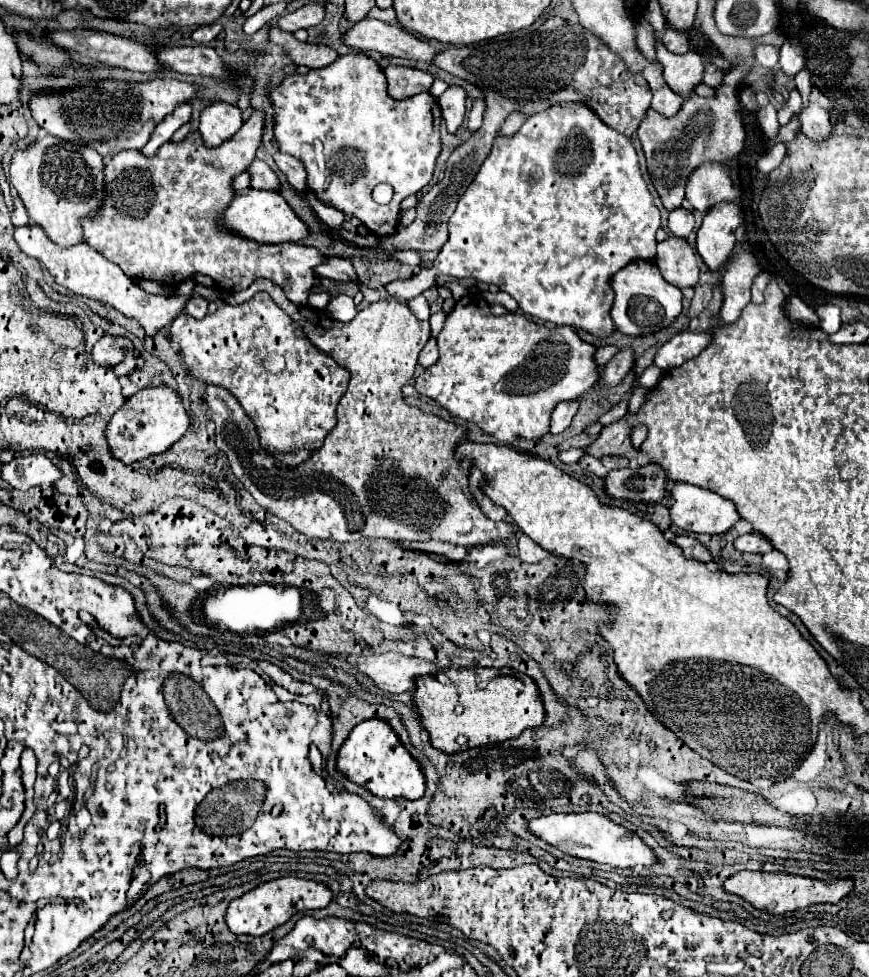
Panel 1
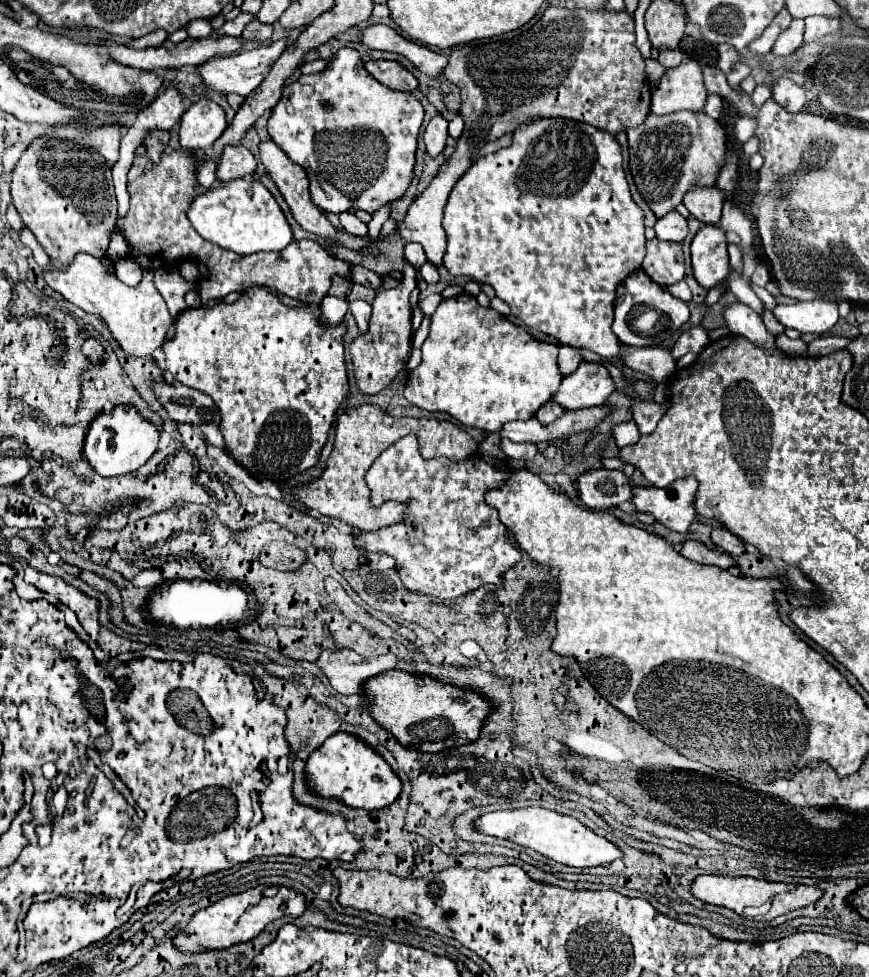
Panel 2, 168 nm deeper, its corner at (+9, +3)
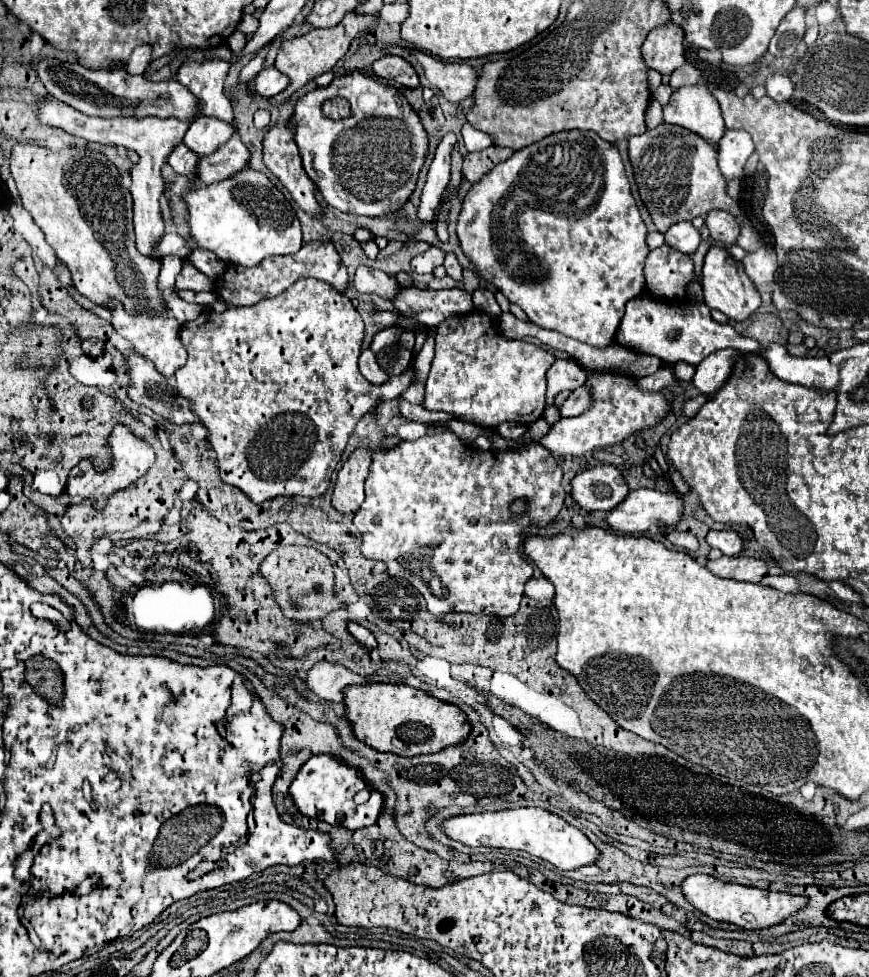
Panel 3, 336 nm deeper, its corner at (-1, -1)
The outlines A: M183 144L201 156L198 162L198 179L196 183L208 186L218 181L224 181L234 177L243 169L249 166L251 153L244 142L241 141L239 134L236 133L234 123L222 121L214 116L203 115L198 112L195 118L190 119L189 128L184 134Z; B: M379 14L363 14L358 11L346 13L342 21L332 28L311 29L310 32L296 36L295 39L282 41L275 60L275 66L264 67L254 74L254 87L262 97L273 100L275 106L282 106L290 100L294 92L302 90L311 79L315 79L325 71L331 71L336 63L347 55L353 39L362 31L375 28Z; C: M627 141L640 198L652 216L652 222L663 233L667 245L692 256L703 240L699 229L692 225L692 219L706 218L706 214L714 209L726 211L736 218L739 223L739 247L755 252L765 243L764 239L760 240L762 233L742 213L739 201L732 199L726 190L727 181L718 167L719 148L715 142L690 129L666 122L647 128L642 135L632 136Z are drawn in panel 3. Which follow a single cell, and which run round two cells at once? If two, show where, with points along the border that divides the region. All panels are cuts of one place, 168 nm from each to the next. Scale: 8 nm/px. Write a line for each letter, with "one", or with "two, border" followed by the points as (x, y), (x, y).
A: two, border (236, 133), (224, 144), (201, 157)
B: two, border (274, 66), (288, 79), (288, 83), (273, 100)
C: two, border (691, 222), (689, 220), (674, 222), (665, 233)

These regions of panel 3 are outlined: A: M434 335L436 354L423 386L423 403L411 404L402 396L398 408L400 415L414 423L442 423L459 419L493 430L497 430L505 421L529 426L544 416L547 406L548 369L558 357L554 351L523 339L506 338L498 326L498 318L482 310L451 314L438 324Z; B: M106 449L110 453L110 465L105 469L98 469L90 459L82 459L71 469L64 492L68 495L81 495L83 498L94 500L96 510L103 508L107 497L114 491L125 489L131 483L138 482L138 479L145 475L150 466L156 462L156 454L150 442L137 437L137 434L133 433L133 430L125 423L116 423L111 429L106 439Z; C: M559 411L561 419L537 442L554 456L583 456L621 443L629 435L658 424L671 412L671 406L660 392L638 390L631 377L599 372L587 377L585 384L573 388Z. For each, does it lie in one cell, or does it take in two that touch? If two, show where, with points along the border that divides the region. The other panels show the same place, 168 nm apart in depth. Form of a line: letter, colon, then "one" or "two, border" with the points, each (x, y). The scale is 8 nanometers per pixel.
A: two, border (421, 403), (428, 410), (444, 410), (450, 412), (456, 418)
B: one
C: two, border (585, 383), (591, 391), (591, 398), (593, 400), (591, 405), (576, 416), (561, 418)

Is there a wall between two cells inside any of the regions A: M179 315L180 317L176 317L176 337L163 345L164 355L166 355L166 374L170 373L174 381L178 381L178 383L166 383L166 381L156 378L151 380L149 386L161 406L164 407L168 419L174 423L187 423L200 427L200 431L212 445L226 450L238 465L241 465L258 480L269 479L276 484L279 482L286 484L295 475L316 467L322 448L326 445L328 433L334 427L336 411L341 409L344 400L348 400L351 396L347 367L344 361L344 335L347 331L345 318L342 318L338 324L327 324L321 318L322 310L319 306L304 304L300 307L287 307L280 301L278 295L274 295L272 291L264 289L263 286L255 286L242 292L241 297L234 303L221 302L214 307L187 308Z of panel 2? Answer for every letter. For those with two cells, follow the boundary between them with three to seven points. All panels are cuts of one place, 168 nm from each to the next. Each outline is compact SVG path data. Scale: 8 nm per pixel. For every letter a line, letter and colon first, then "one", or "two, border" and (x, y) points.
A: two, border (178, 383), (186, 384), (209, 396), (218, 411), (218, 430), (225, 449)

